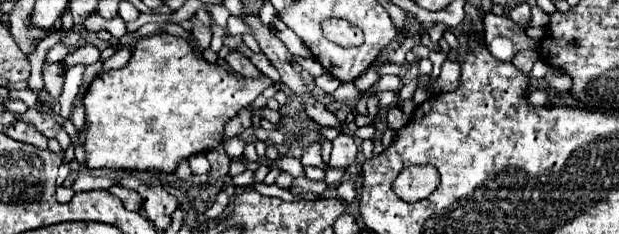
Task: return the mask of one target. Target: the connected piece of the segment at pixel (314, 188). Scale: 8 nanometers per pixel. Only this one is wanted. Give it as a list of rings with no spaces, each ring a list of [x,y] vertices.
[[[297,177],[297,179],[293,179],[293,185],[291,185],[293,195],[307,195],[307,193],[321,195],[325,189],[327,189],[325,181],[311,181],[307,177]]]

